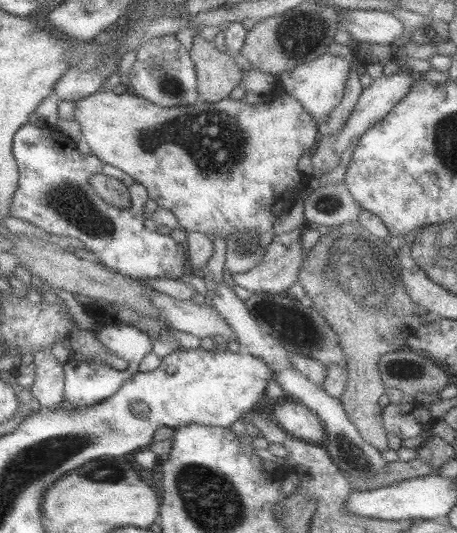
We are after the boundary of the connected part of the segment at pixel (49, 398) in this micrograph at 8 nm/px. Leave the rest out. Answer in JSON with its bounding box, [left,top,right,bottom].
[32,348,66,410]

